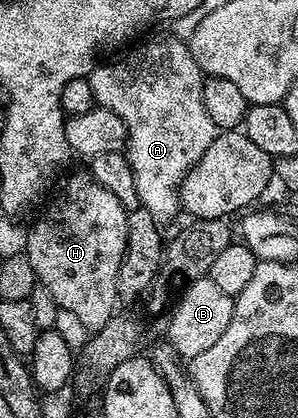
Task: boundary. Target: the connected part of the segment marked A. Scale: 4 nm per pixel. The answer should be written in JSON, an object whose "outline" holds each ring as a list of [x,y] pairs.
{"outline":[[[176,35],[170,37],[161,37],[158,41],[145,41],[142,45],[134,44],[133,50],[130,53],[122,55],[118,61],[109,61],[98,64],[97,68],[89,74],[88,79],[91,83],[91,91],[93,92],[93,100],[102,109],[109,109],[115,115],[121,117],[123,123],[126,125],[128,133],[127,140],[127,156],[129,159],[129,166],[135,175],[135,191],[141,200],[140,208],[151,211],[157,218],[158,222],[165,223],[168,217],[173,217],[179,213],[179,190],[183,179],[191,171],[191,167],[203,155],[203,151],[207,151],[207,147],[211,147],[211,143],[217,138],[219,130],[215,127],[215,123],[211,123],[211,118],[207,116],[207,107],[203,107],[203,91],[201,90],[201,83],[203,74],[200,67],[195,63],[195,59],[191,55],[188,44],[182,38]]]}

